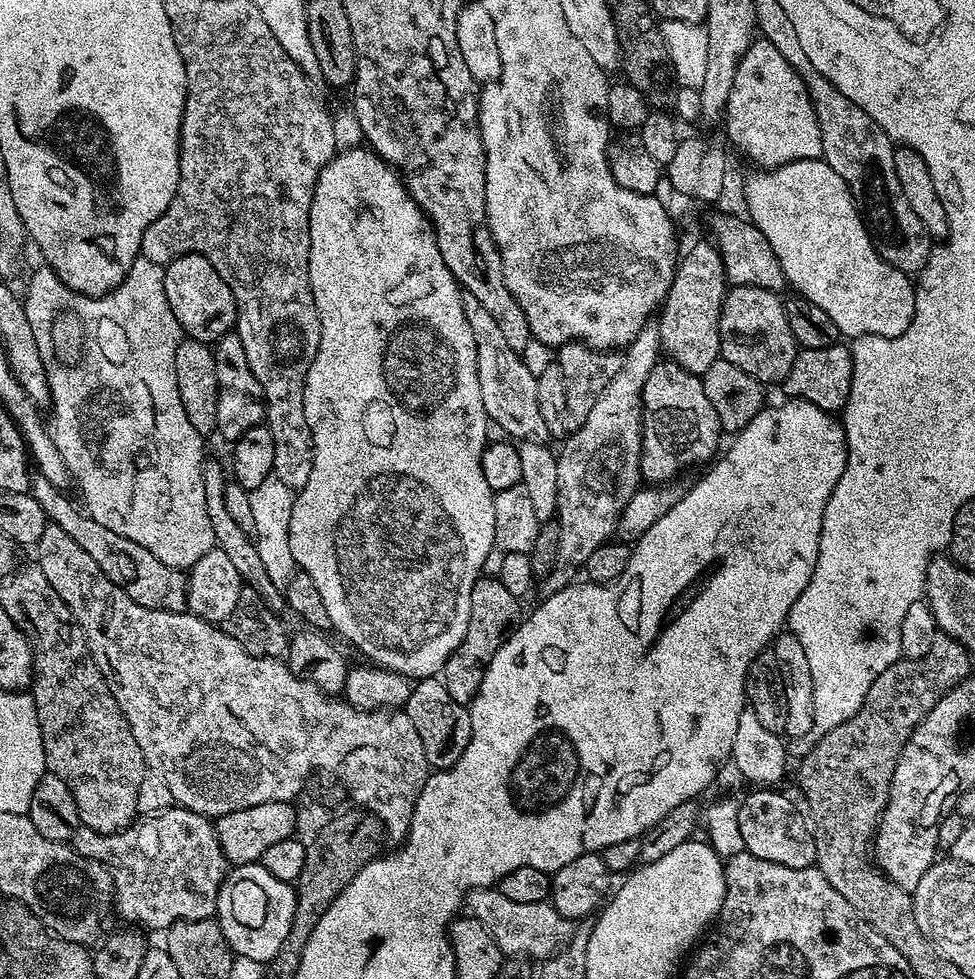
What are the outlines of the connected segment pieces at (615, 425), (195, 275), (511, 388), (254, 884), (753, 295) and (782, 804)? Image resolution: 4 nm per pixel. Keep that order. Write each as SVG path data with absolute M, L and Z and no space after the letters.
M649 322L623 349L622 367L614 378L610 378L606 390L598 394L590 418L586 418L583 426L571 433L563 441L565 444L558 448L556 516L561 528L561 546L558 547L556 568L543 577L544 596L553 596L573 583L590 554L613 539L624 507L642 487L640 447L644 429L640 395L646 386L646 378L650 378L650 370L654 370L661 356L659 327Z
M191 252L169 262L164 269L164 285L170 310L174 310L174 318L178 318L180 331L185 337L212 346L235 329L234 294L230 286L226 286L222 274L214 270L214 266L205 256Z
M471 294L464 296L466 320L474 334L476 346L476 361L478 362L478 386L482 390L482 406L486 410L489 421L496 424L509 437L521 440L543 441L548 436L546 422L542 422L542 410L538 410L538 382L537 373L528 369L525 357L521 353L510 350L506 337L494 322L494 314L478 302L478 298Z
M263 863L238 864L225 877L218 894L215 919L236 956L271 962L288 942L296 910L296 890L289 881L274 878Z
M738 284L729 287L720 307L720 354L726 362L734 362L738 370L746 370L765 386L779 385L790 374L798 345L786 322L784 300L758 286Z
M752 790L748 797L740 800L737 824L745 842L744 851L754 854L754 858L778 862L778 866L813 867L816 863L816 847L809 821L801 809L801 813L796 809L790 797L776 791L780 790Z

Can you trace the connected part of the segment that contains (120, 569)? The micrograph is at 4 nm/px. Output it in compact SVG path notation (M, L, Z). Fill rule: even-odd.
M42 475L33 477L31 494L46 514L49 523L56 524L65 530L70 538L74 538L74 542L77 542L86 554L90 554L98 568L134 602L146 609L162 609L163 612L183 611L187 607L188 576L183 569L159 561L144 546L107 529L100 522L95 522L91 516L82 512L80 514L73 502L64 497L65 493L50 484Z

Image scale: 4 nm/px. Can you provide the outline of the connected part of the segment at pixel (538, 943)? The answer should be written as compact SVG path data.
M491 887L469 892L466 904L471 915L480 920L486 930L490 930L494 942L498 942L498 946L508 958L531 958L533 961L543 962L563 950L574 935L573 921L558 914L558 910L550 902L514 902L506 898L506 894Z

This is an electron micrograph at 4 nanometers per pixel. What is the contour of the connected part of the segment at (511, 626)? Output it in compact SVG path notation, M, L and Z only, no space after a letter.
M481 575L474 582L474 590L470 590L470 622L466 626L466 634L462 642L450 654L444 664L442 679L450 698L454 702L468 706L478 694L482 686L482 678L486 678L486 670L490 662L494 662L494 654L502 650L502 646L520 627L522 611L520 612L521 597L510 594L506 586L502 586L499 578Z

